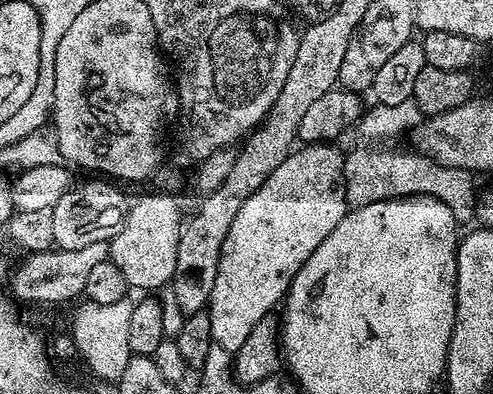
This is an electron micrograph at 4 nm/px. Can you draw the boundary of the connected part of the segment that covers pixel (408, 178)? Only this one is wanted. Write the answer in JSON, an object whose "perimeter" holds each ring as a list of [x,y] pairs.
{"perimeter":[[[372,143],[369,147],[356,147],[352,152],[349,150],[344,157],[349,208],[370,205],[374,201],[400,199],[406,195],[433,195],[447,205],[457,221],[464,221],[476,211],[476,187],[472,179],[473,172],[460,167],[446,167],[415,149],[395,151],[392,147]]]}

